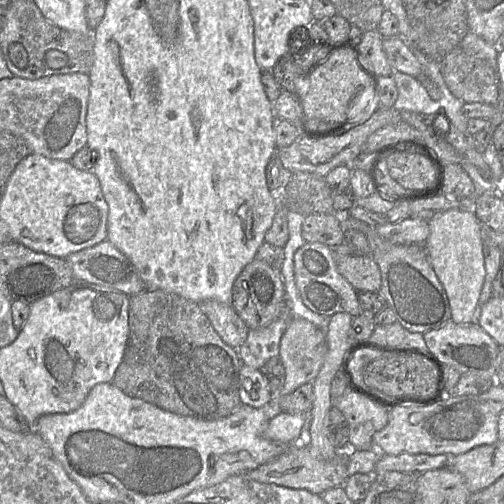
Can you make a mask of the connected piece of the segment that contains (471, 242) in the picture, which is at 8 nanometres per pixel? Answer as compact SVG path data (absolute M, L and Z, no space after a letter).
M450 209L428 221L429 236L424 243L429 262L441 282L450 305L451 321L471 323L486 276L482 224L471 211Z

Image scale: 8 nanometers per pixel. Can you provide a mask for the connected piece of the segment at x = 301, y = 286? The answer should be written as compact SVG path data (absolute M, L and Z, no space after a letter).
M305 243L294 255L294 273L301 299L312 312L324 316L345 312L353 317L363 313L357 291L337 270L332 248L322 243Z

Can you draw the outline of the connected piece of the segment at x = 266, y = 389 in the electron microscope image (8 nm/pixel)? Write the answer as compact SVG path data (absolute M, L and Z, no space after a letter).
M244 364L239 379L239 397L243 404L260 408L269 402L271 391L268 378L260 370Z

